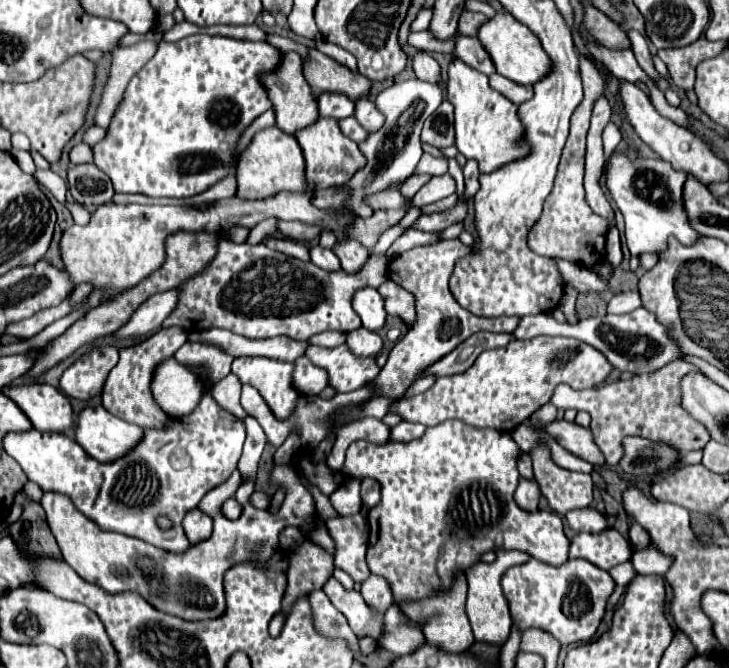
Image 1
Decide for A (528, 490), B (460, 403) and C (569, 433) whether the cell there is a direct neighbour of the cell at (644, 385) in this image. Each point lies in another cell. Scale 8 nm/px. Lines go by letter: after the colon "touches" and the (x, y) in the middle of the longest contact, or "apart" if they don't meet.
A: apart
B: touches (572, 388)
C: touches (598, 445)

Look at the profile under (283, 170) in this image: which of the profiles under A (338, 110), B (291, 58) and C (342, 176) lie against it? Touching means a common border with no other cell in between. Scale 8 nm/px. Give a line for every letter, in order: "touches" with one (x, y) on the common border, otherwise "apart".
A: apart
B: touches (283, 131)
C: touches (303, 158)

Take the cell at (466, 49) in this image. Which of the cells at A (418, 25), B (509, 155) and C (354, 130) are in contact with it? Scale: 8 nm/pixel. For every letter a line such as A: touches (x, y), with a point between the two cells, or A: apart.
A: apart
B: touches (471, 67)
C: apart

